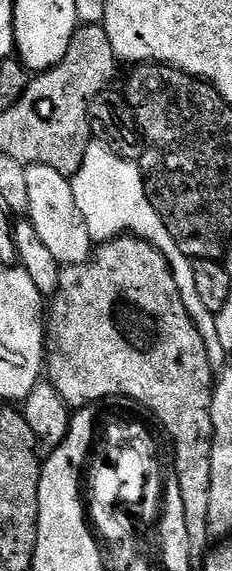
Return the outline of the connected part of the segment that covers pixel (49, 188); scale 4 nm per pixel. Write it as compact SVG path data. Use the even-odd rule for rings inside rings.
M27 167L21 175L21 191L27 194L26 218L55 262L59 265L86 262L93 250L93 240L83 228L71 200L68 176L48 167Z

